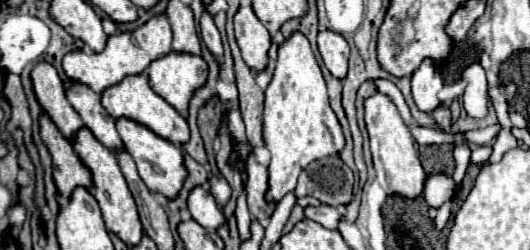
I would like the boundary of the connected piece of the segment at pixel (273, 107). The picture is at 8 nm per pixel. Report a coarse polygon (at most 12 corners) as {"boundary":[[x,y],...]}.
{"boundary":[[307,36],[279,44],[265,90],[265,200],[339,152],[327,84]]}

